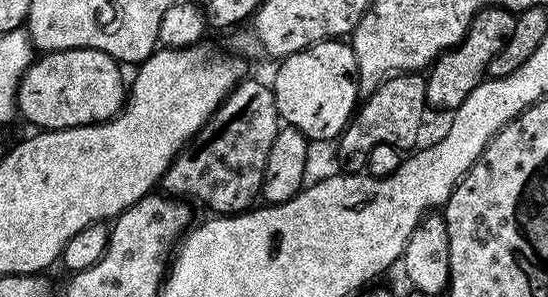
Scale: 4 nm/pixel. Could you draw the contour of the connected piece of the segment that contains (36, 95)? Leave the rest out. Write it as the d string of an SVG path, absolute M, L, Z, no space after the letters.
M68 48L65 52L49 52L41 55L20 77L16 86L16 107L19 115L37 129L77 128L83 124L98 124L113 119L126 103L126 80L116 73L118 61L110 54L93 48Z

